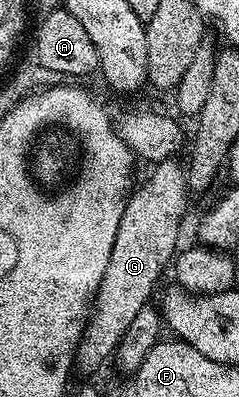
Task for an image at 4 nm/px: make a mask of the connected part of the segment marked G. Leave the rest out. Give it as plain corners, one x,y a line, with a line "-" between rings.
174,161
157,162
151,168
154,170
150,178
126,197
120,231
116,233
116,243
112,245
108,268
104,271
104,279
100,279
98,296
94,298
86,329
74,353
74,369
77,372
94,373
105,363
106,357
115,356
132,319
136,319
137,313
151,304
150,296
162,272
165,269
167,272
176,256
178,232
186,217
186,200
191,200
192,194
187,170
183,166
181,169

